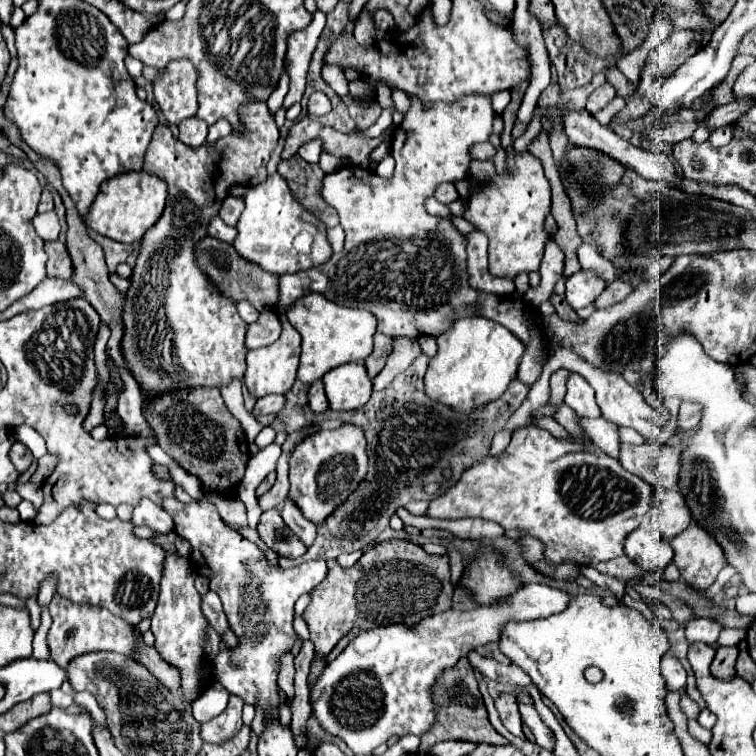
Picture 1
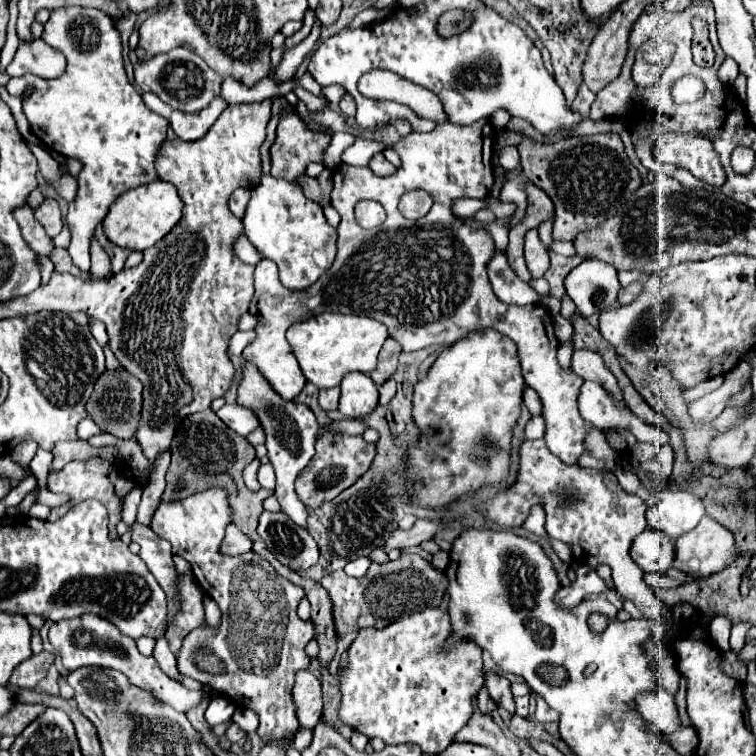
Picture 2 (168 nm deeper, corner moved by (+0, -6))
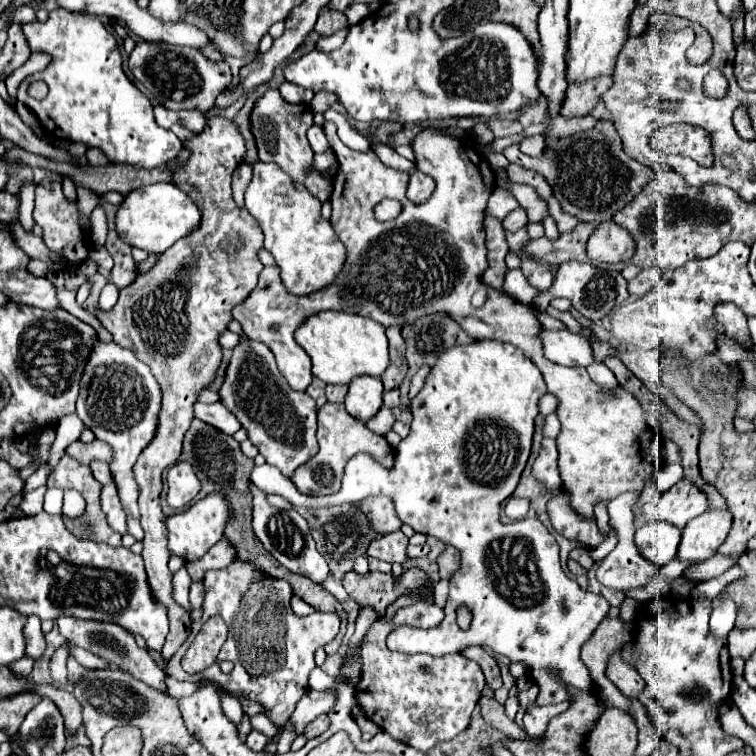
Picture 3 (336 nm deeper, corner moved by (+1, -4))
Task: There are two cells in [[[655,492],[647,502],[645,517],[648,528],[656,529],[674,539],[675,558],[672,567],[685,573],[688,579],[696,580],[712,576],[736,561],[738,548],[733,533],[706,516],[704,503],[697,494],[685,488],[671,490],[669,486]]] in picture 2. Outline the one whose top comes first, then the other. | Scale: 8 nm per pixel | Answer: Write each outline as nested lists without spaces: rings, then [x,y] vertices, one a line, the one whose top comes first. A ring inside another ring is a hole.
[[[666,486],[655,492],[645,510],[648,528],[663,532],[675,540],[691,531],[706,516],[701,498],[685,488],[671,490]]]
[[[709,516],[702,517],[696,527],[677,537],[674,544],[675,558],[672,567],[685,573],[688,579],[692,580],[707,578],[729,567],[733,561],[736,561],[738,552],[733,533]]]

